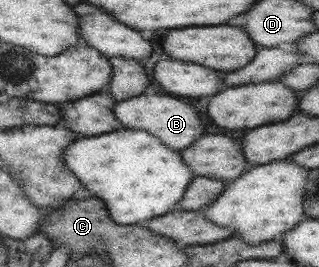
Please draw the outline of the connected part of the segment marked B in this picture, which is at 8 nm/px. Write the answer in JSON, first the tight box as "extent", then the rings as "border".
{"extent":[111,92,204,150],"border":[[[142,92],[138,96],[116,101],[111,109],[121,128],[146,130],[170,150],[186,148],[194,139],[204,134],[204,124],[199,120],[194,107],[180,101],[176,96],[148,96]]]}

